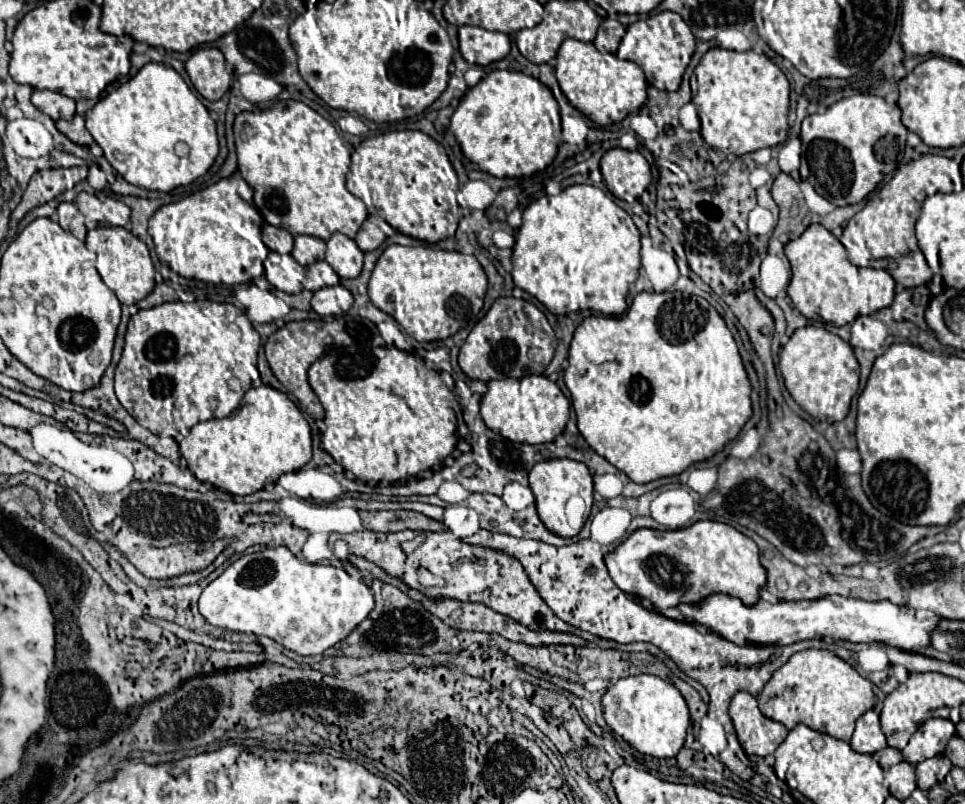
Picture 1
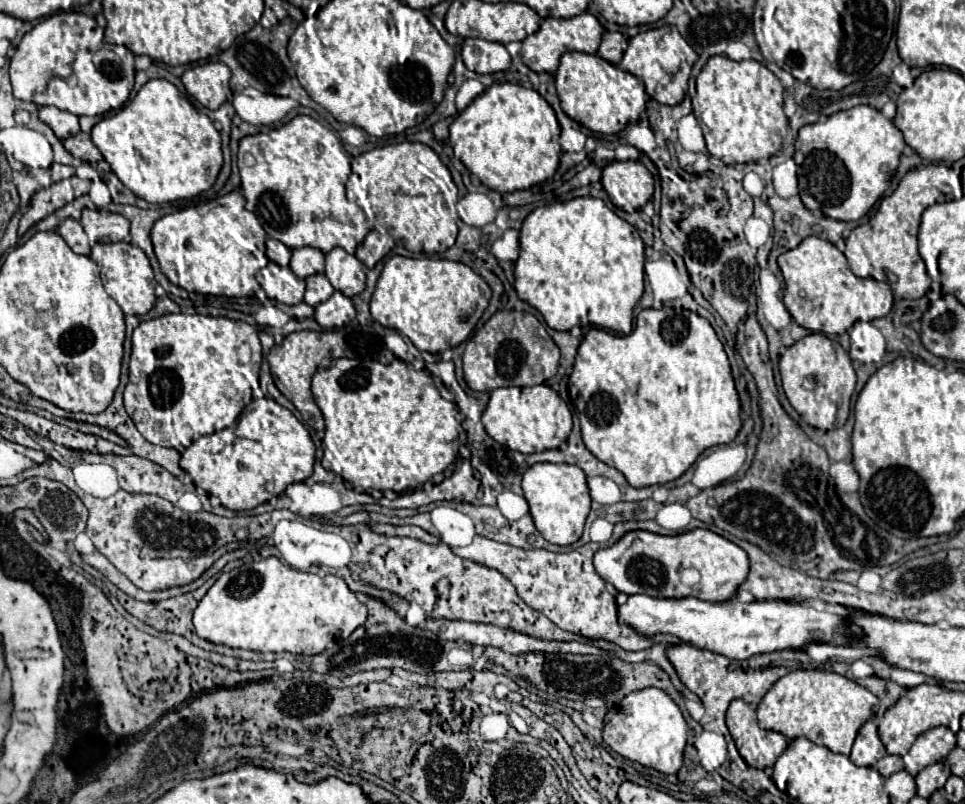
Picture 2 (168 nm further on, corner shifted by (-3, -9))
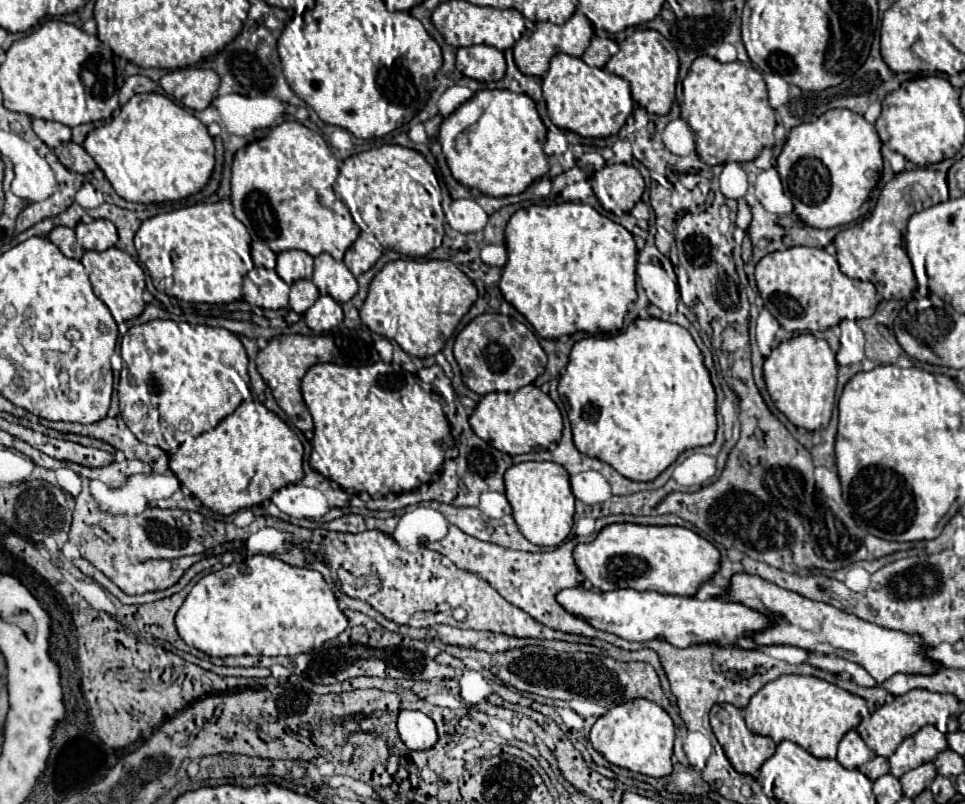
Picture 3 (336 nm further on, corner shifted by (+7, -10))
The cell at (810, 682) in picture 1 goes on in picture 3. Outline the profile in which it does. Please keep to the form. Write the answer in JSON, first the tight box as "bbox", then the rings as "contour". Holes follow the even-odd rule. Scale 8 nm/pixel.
{"bbox":[744,676,868,758],"contour":[[[780,676],[754,694],[744,708],[748,730],[772,738],[776,744],[790,740],[816,758],[836,758],[842,736],[862,720],[860,710],[868,710],[866,700],[858,698],[836,684],[814,676]]]}

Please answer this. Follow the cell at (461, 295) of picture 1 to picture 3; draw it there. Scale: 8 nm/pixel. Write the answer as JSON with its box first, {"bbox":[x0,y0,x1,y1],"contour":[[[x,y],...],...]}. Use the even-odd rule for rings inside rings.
{"bbox":[360,260,476,358],"contour":[[[394,260],[374,276],[360,318],[372,332],[398,342],[406,354],[426,358],[444,348],[476,298],[472,280],[448,260]]]}

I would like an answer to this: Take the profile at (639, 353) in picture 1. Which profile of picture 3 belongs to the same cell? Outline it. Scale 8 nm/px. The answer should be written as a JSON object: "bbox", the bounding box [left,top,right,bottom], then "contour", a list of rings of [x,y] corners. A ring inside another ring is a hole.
{"bbox":[558,318,716,482],"contour":[[[638,318],[616,336],[588,336],[576,342],[566,374],[559,379],[558,394],[564,400],[572,424],[574,446],[582,454],[610,464],[630,480],[650,482],[684,450],[714,442],[716,394],[710,374],[690,332],[672,322]]]}

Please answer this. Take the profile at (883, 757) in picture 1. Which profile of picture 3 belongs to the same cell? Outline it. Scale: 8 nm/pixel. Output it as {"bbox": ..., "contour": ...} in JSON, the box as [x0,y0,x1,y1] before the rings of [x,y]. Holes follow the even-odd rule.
{"bbox":[860,756,890,782],"contour":[[[876,756],[876,758],[872,758],[870,762],[866,762],[860,770],[874,782],[876,778],[884,776],[884,774],[890,770],[890,764],[888,764],[888,760],[886,760],[884,756]]]}

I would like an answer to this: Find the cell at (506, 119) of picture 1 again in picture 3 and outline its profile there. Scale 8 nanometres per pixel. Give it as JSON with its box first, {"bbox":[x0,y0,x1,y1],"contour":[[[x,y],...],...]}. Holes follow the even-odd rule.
{"bbox":[440,90,548,197],"contour":[[[480,90],[472,100],[464,102],[458,110],[444,118],[440,126],[440,144],[446,156],[448,168],[456,182],[462,186],[480,190],[493,197],[514,196],[524,192],[532,182],[548,172],[548,158],[544,154],[546,128],[536,112],[536,104],[526,94],[516,94],[510,90]]]}

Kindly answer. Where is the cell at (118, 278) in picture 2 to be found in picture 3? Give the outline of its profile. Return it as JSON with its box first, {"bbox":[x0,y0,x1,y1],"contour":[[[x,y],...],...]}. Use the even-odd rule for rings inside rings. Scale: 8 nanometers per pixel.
{"bbox":[82,248,144,324],"contour":[[[108,248],[104,252],[84,252],[82,260],[84,268],[90,272],[90,282],[94,288],[94,294],[108,306],[112,318],[120,324],[126,320],[132,320],[136,316],[142,314],[144,310],[144,300],[142,300],[142,292],[144,292],[144,272],[142,268],[132,260],[130,254],[126,254],[120,248]]]}

